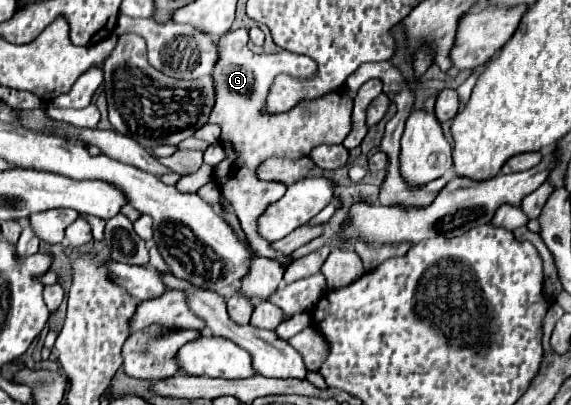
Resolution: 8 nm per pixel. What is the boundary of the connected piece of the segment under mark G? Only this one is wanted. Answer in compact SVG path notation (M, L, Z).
M241 28L229 32L217 44L217 48L221 50L221 58L213 70L213 78L217 80L217 102L213 106L209 122L221 126L221 146L225 148L227 158L219 166L215 166L215 180L219 182L223 194L233 202L239 224L251 246L259 252L259 256L277 260L283 268L287 268L293 258L271 248L271 242L257 232L259 216L267 210L269 204L277 202L287 188L279 182L261 182L253 178L253 166L257 166L257 162L263 162L269 156L299 158L307 156L319 144L341 144L353 128L353 100L341 92L317 98L317 102L303 102L301 106L295 106L289 114L261 114L265 94L269 92L269 86L273 84L273 78L277 74L285 72L295 78L309 78L315 72L317 64L311 58L297 56L293 52L283 52L279 54L279 58L277 54L253 54L247 48L247 38L247 30Z

